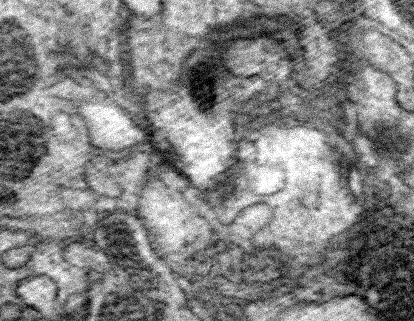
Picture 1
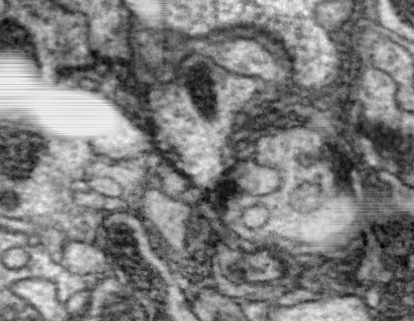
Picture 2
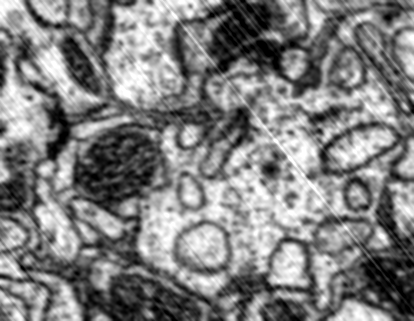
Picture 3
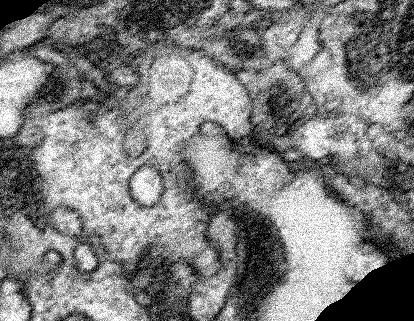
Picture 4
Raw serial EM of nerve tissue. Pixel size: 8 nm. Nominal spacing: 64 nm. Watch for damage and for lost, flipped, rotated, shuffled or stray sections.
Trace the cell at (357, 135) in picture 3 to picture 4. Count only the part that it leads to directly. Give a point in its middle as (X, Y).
(85, 260)

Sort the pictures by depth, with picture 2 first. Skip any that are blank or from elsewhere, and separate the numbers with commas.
2, 1, 4, 3

